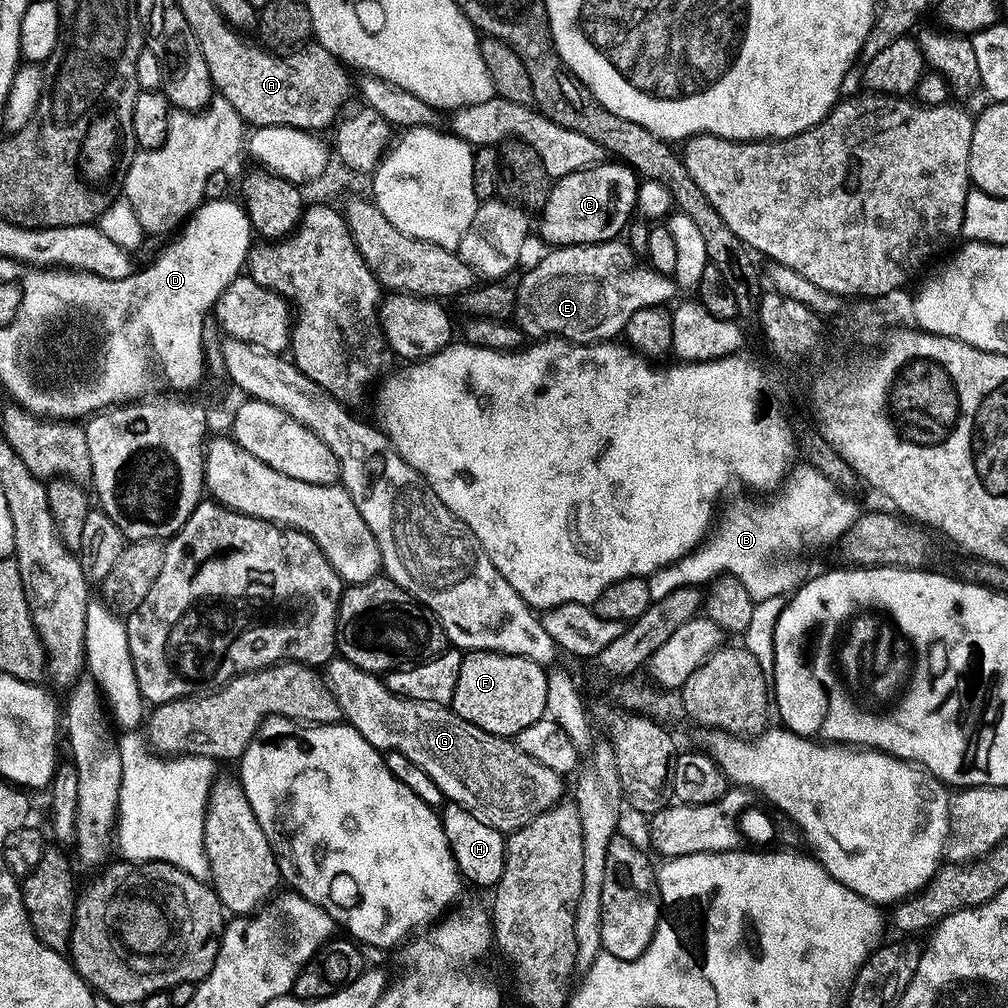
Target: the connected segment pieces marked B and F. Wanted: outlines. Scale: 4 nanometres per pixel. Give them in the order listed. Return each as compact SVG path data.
M804 462L801 463L801 468L799 466L793 467L791 471L787 473L786 479L783 481L784 489L781 490L780 493L777 494L776 497L773 498L769 504L764 504L761 508L732 508L728 513L724 516L724 521L719 524L715 529L714 535L711 538L705 539L704 543L700 545L699 548L696 549L695 552L690 552L686 556L681 556L679 560L676 561L675 564L669 564L667 568L660 569L658 573L658 579L660 579L660 588L658 584L658 592L660 596L665 596L666 594L670 594L674 590L678 590L679 588L691 588L693 586L704 586L709 582L716 579L717 576L721 574L731 574L736 576L742 582L742 586L746 586L746 590L750 594L750 598L757 602L766 598L774 598L775 596L785 596L787 597L789 594L796 591L797 588L800 587L802 583L802 575L800 576L800 572L795 568L792 564L783 564L780 559L783 556L788 556L791 552L800 552L803 548L808 548L811 544L828 544L831 542L839 541L840 537L844 535L845 532L849 532L850 529L854 526L854 522L856 521L858 515L858 509L856 509L856 504L851 500L848 496L843 496L842 493L836 489L837 481L833 478L822 478L822 474L818 474L818 470L814 470L812 465Z
M472 650L458 670L458 686L454 686L450 708L490 734L515 738L526 726L545 719L547 676L545 665L536 660Z

